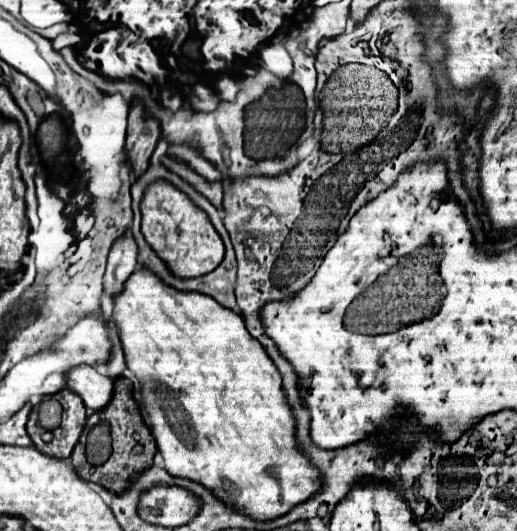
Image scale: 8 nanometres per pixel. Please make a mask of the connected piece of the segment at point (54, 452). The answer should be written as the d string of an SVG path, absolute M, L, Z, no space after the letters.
M61 390L61 394L53 396L55 400L61 402L63 406L63 422L59 428L53 430L53 442L45 444L45 442L35 442L37 450L41 450L47 456L55 456L55 458L69 458L73 452L73 446L77 444L83 426L87 422L87 410L83 400L71 392L71 390Z

